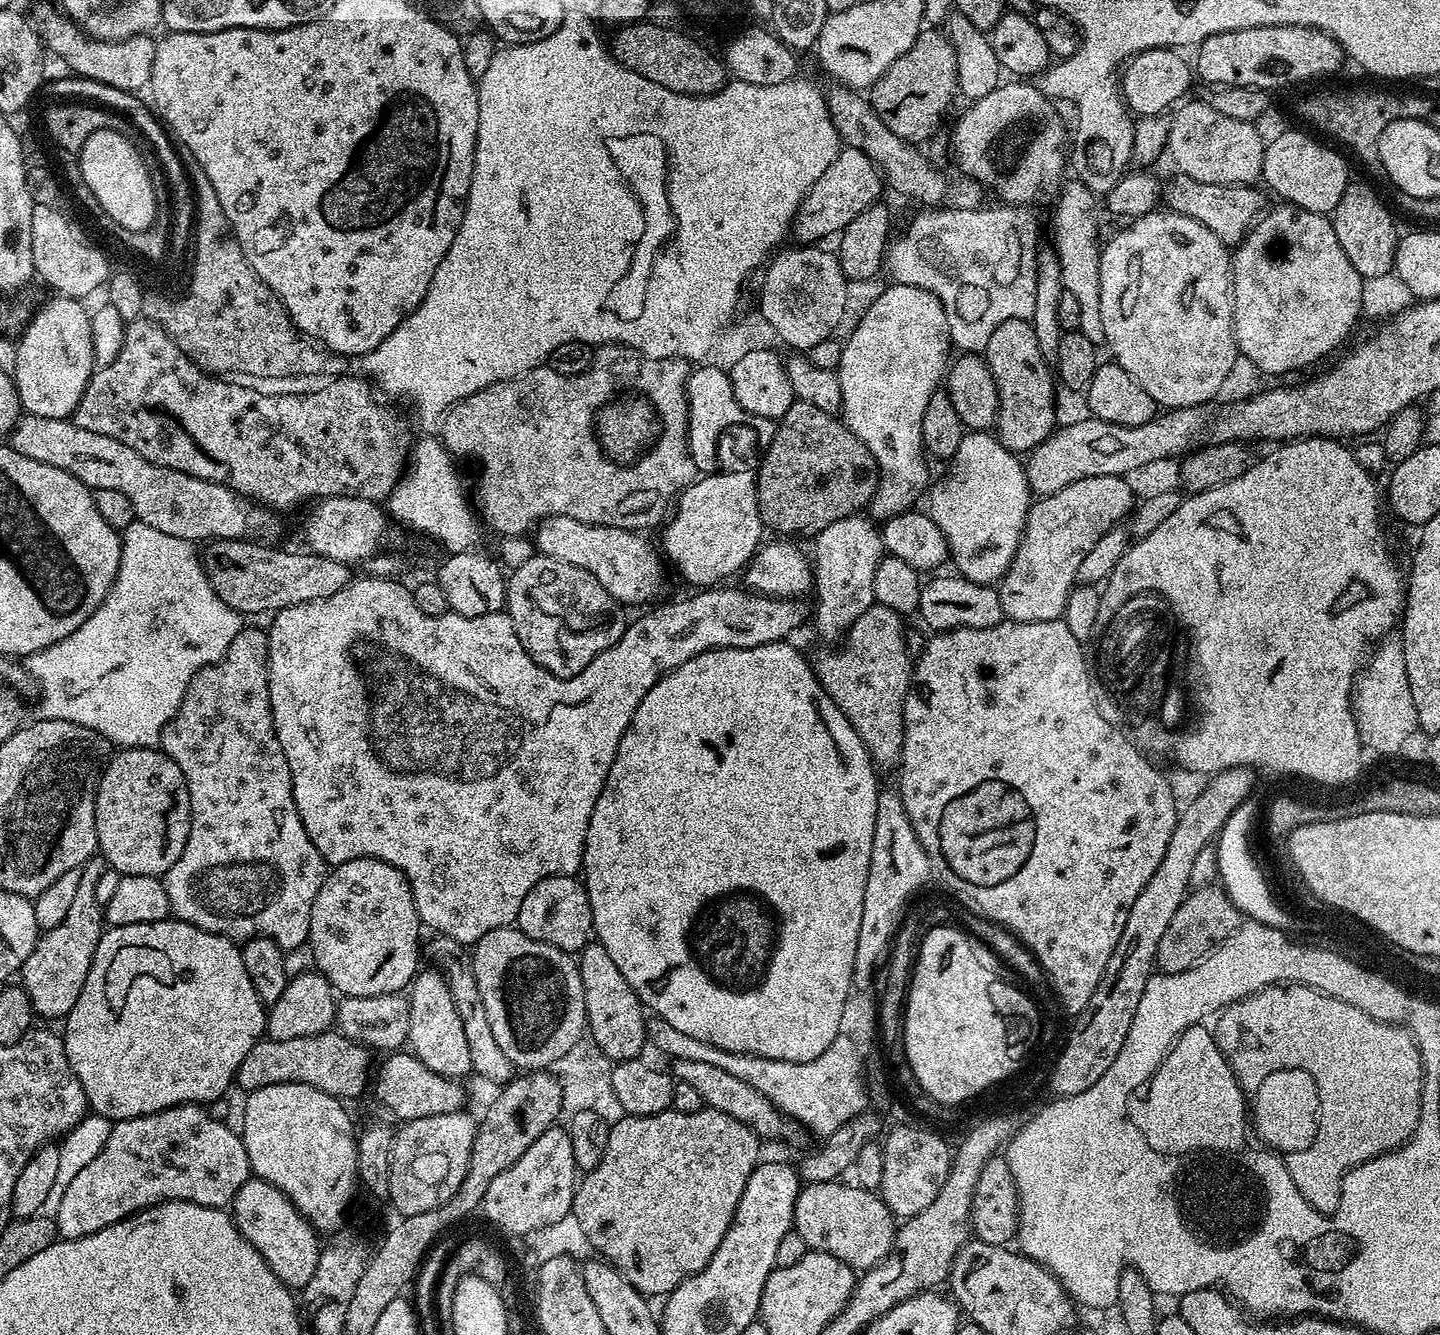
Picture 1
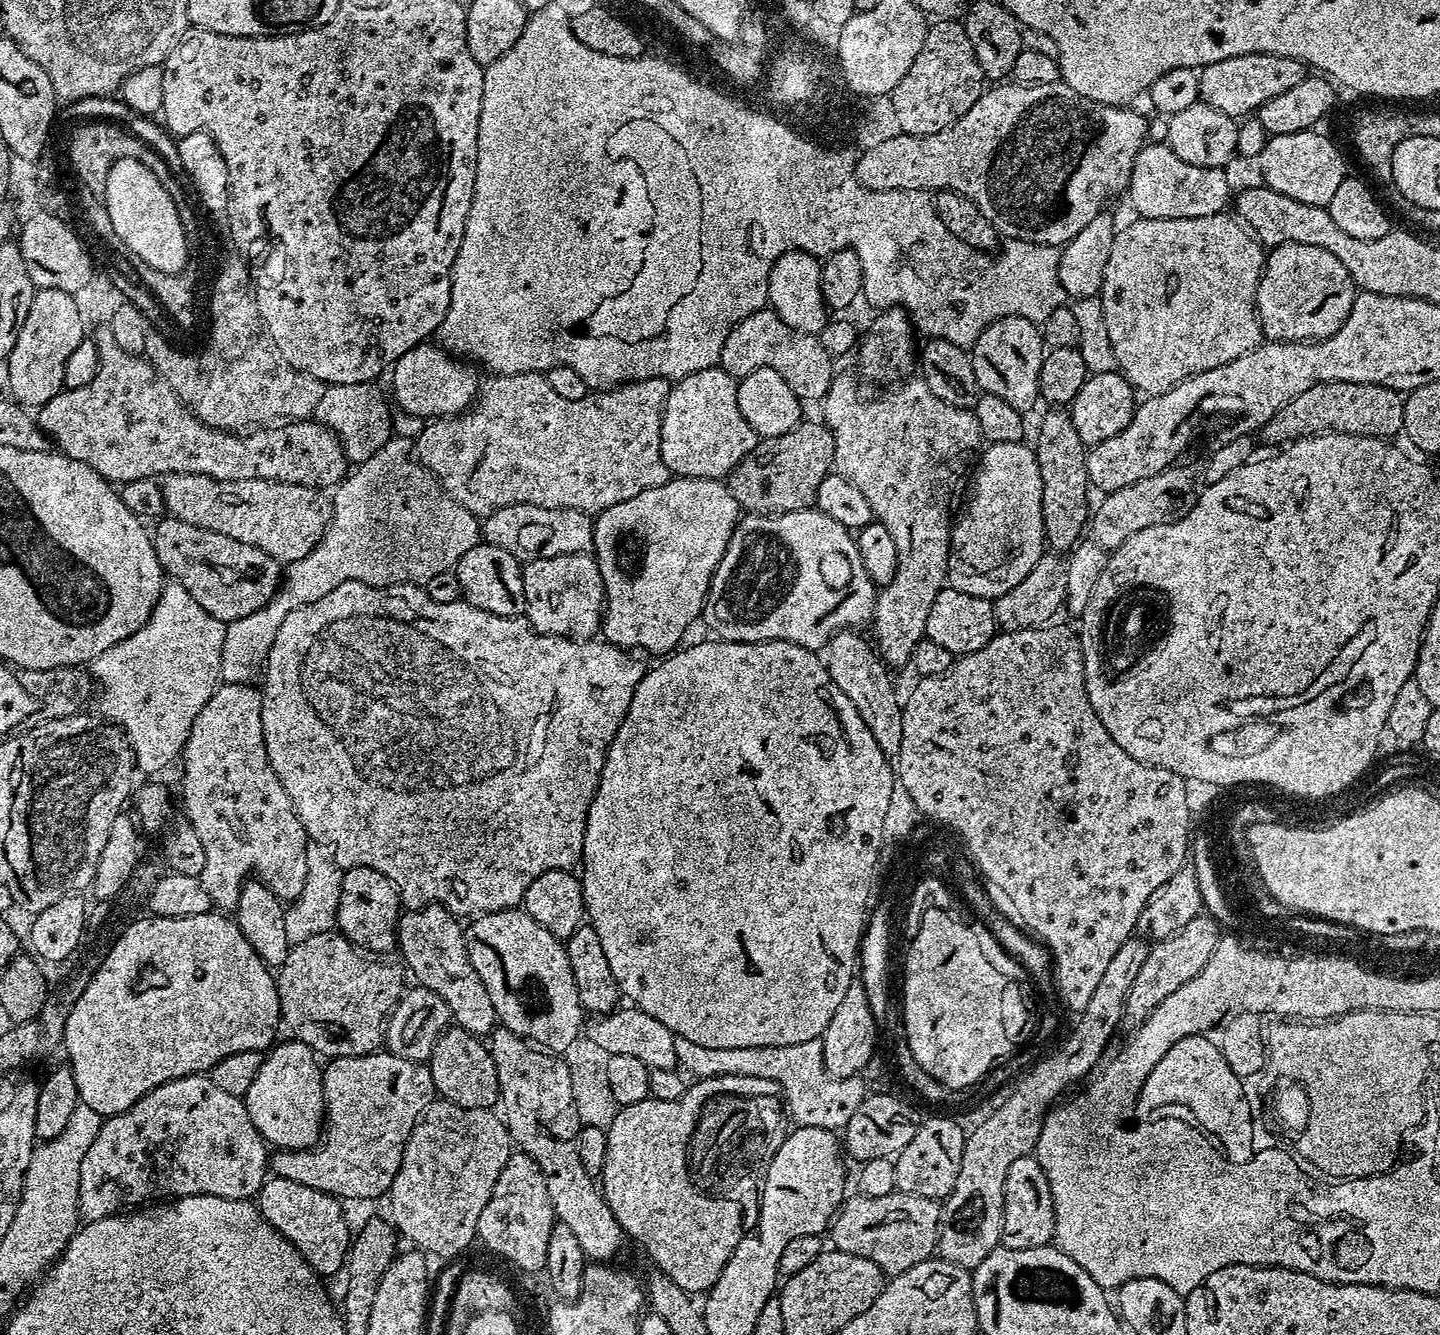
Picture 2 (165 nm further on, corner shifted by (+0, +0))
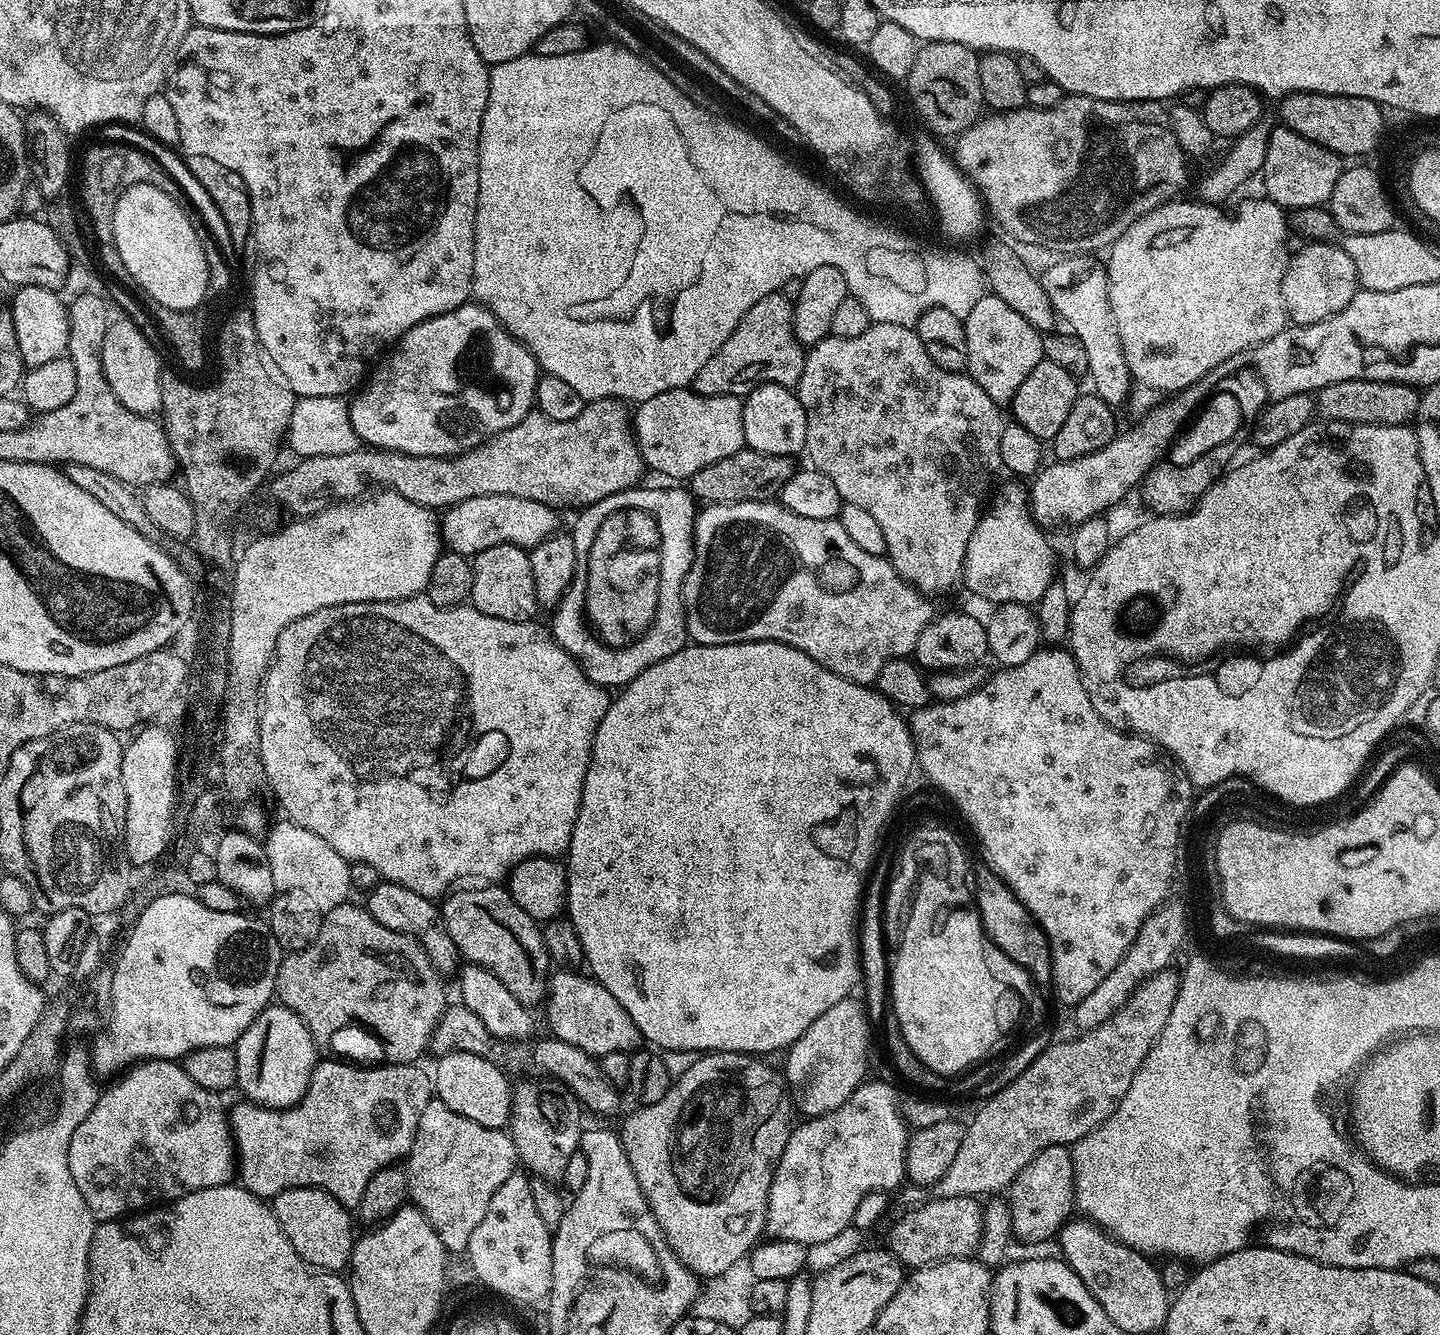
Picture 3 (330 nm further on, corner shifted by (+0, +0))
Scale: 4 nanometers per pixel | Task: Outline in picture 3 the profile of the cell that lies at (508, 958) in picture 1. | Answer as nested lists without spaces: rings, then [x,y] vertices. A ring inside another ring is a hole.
[[[480,887],[484,888],[464,888],[447,897],[449,900],[442,904],[444,928],[459,948],[461,957],[487,965],[522,1003],[536,1006],[547,997],[550,983],[550,957],[541,925],[514,902],[507,887]]]

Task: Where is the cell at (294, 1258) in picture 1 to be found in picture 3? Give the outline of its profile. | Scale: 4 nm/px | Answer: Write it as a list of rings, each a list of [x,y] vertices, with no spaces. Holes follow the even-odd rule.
[[[287,1188],[282,1190],[271,1201],[270,1207],[275,1212],[278,1222],[284,1227],[284,1232],[290,1238],[294,1250],[307,1264],[316,1270],[344,1270],[349,1267],[352,1258],[352,1216],[341,1200],[334,1198],[324,1188]]]

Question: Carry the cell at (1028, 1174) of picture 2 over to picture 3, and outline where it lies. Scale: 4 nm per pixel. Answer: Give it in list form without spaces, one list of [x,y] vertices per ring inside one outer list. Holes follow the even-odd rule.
[[[1066,1144],[1046,1146],[1046,1150],[1042,1150],[1034,1159],[1026,1162],[1012,1187],[1007,1189],[1006,1203],[1012,1215],[1012,1231],[1019,1239],[1021,1236],[1028,1244],[1040,1244],[1051,1236],[1053,1239],[1068,1223],[1076,1208],[1076,1166],[1072,1161],[1071,1147]]]

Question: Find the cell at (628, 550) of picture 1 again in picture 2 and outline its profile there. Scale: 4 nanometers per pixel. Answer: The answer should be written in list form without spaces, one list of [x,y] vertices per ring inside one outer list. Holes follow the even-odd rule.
[[[529,504],[502,506],[482,520],[482,540],[490,546],[506,550],[521,562],[538,558],[554,558],[562,554],[592,552],[592,526],[589,513],[569,508],[543,508]]]

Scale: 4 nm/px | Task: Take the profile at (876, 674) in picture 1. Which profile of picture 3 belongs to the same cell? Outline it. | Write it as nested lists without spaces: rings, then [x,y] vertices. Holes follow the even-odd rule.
[[[869,324],[866,334],[858,334],[858,338],[838,338],[831,334],[825,340],[811,345],[807,349],[802,366],[802,374],[798,385],[798,395],[802,406],[806,410],[806,456],[812,459],[811,467],[815,471],[826,474],[834,486],[838,486],[838,494],[841,501],[854,506],[862,506],[862,510],[870,510],[882,526],[882,534],[886,534],[887,559],[891,560],[894,570],[898,570],[908,583],[918,591],[925,594],[932,592],[944,592],[952,588],[962,580],[964,559],[966,558],[966,546],[970,542],[970,534],[974,534],[976,523],[980,521],[982,507],[980,503],[996,476],[996,471],[1001,471],[1000,447],[1002,446],[1002,430],[1005,421],[1000,420],[1001,405],[995,404],[974,382],[971,376],[964,372],[951,372],[942,370],[930,354],[926,354],[926,346],[922,338],[918,338],[915,327],[906,324]]]

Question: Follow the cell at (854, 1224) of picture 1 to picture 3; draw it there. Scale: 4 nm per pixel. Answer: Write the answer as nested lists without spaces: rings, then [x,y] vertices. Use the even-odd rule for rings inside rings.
[[[975,1196],[932,1198],[903,1213],[905,1216],[892,1228],[891,1251],[909,1269],[927,1268],[939,1260],[963,1260],[971,1257],[984,1237],[984,1208]]]

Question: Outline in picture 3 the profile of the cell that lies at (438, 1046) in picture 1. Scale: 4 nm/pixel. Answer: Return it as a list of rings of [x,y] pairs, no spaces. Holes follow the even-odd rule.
[[[468,1052],[446,1053],[439,1057],[438,1062],[440,1065],[437,1066],[436,1072],[434,1071],[434,1092],[443,1104],[450,1106],[450,1110],[487,1128],[504,1128],[511,1121],[514,1084],[513,1081],[508,1081],[509,1073],[499,1063]]]

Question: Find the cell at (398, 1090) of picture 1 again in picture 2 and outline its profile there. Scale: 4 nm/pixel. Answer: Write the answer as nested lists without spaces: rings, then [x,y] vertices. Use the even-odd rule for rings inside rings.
[[[377,1050],[367,1056],[329,1059],[322,1075],[324,1118],[318,1143],[310,1148],[273,1151],[271,1171],[344,1202],[372,1200],[383,1192],[391,1193],[406,1142],[437,1095],[431,1067]]]

